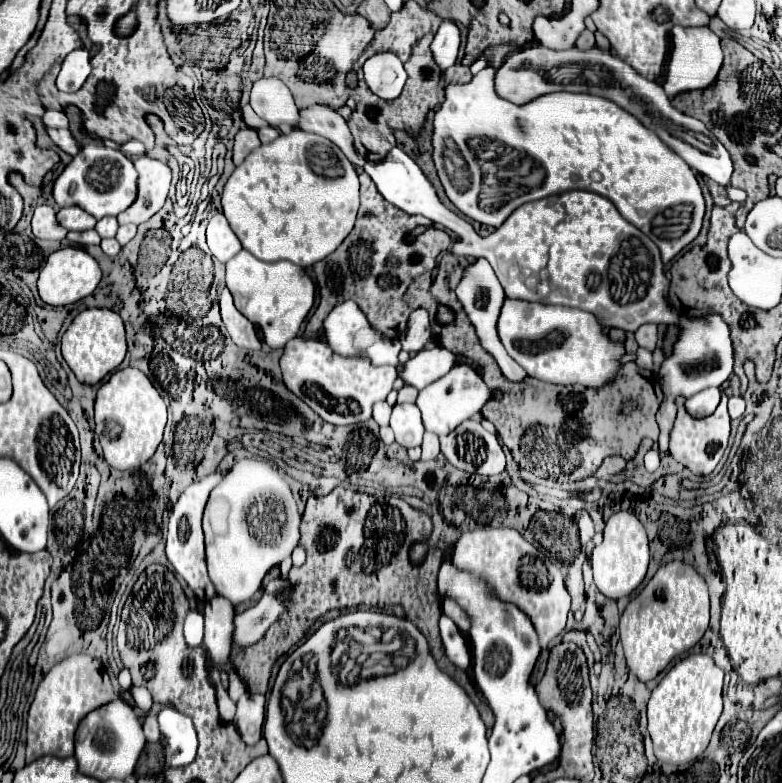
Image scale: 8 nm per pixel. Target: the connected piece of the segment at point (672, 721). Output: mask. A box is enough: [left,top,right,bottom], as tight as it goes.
[648,654,724,764]

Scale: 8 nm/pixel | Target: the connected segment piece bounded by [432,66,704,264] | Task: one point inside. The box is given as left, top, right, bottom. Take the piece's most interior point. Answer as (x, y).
(508, 155)

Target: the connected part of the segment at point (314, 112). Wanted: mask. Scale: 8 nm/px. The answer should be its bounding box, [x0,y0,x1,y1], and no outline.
[298,106,364,166]

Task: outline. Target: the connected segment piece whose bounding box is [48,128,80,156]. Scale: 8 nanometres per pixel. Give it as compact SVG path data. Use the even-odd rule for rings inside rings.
M48 128L48 136L50 136L52 142L54 142L60 150L64 150L66 154L70 154L70 156L76 156L76 154L78 154L80 146L76 144L74 136L70 134L70 130L54 130L54 128Z

